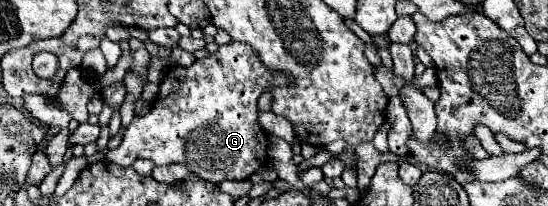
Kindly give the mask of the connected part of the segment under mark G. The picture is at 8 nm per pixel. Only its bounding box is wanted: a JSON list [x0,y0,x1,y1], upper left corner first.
[106,41,286,183]

